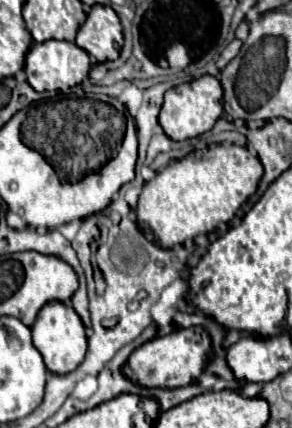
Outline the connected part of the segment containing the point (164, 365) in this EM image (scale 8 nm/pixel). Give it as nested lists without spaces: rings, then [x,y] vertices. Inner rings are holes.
[[[186,328],[176,330],[168,336],[154,338],[140,348],[136,348],[126,364],[122,366],[122,374],[144,388],[180,388],[188,386],[198,380],[198,376],[204,372],[206,360],[210,356],[210,338],[202,328]]]

